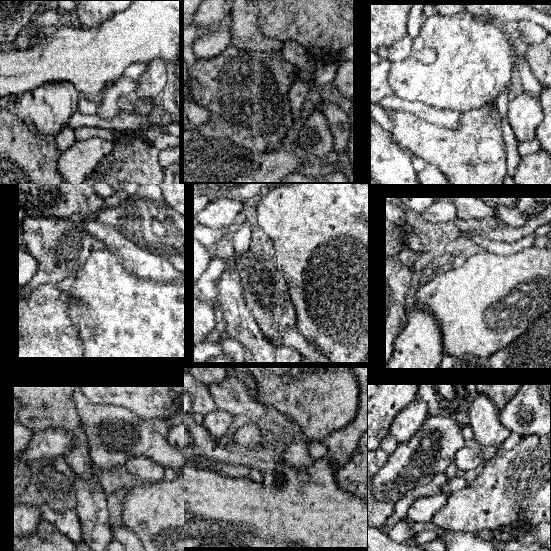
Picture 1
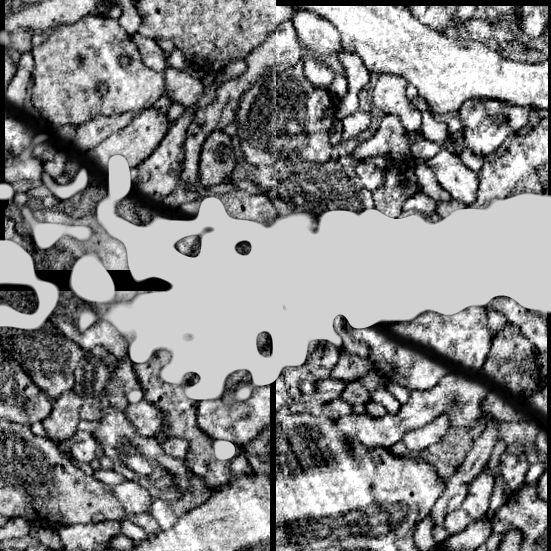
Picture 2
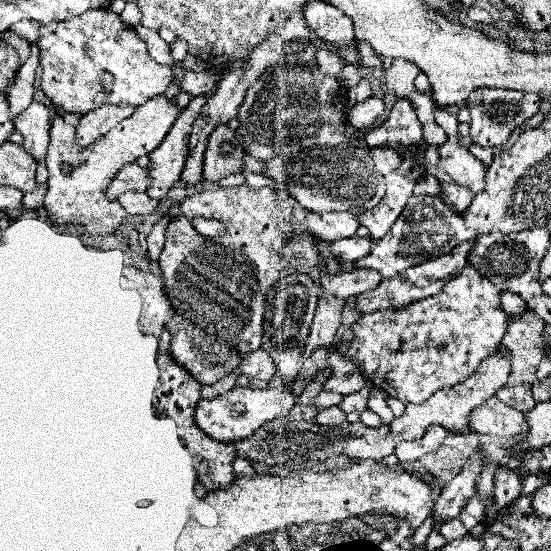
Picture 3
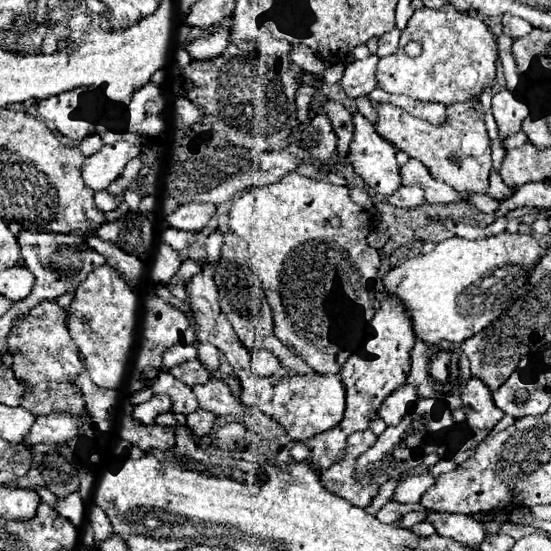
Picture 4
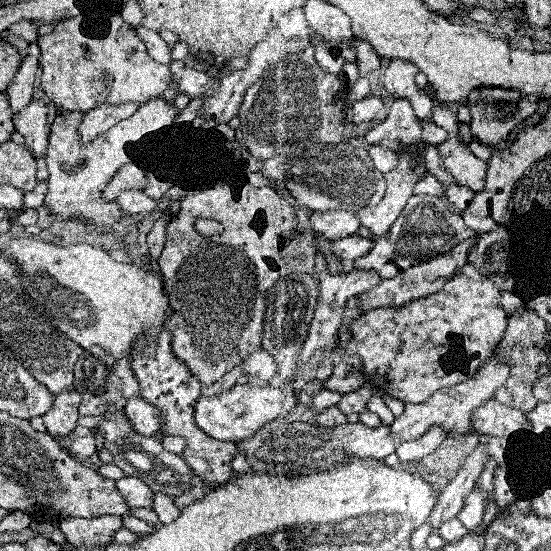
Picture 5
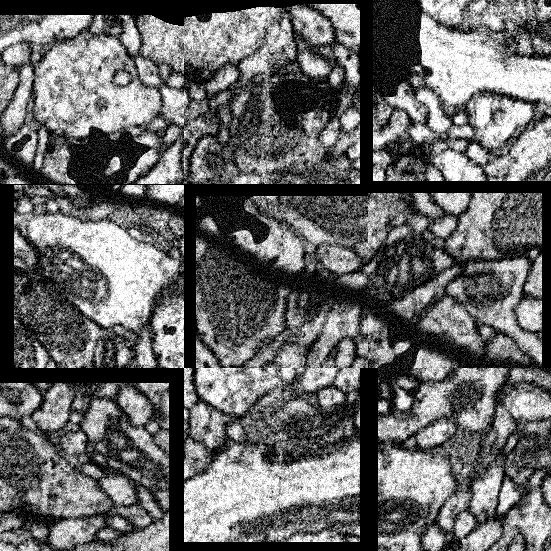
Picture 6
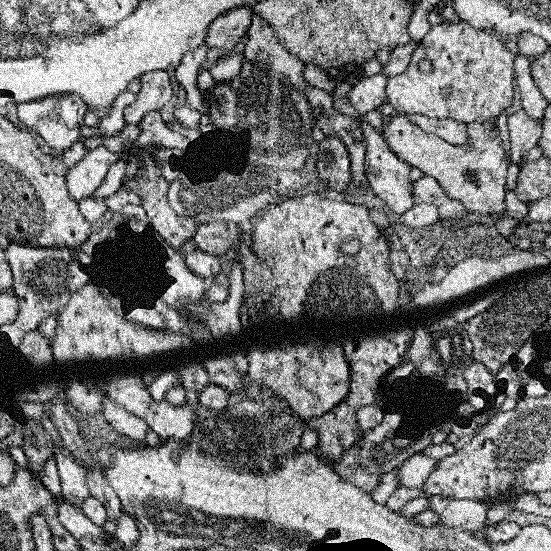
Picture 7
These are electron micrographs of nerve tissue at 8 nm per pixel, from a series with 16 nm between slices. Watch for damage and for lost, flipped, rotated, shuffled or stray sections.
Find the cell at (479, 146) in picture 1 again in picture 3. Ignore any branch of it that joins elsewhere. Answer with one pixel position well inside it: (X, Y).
(76, 193)

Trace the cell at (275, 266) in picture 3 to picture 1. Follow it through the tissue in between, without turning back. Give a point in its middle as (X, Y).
(343, 285)

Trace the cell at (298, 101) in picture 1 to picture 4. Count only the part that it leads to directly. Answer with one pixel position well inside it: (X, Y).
(304, 94)

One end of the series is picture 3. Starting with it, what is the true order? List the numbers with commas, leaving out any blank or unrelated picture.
3, 5, 2, 7, 6, 4, 1

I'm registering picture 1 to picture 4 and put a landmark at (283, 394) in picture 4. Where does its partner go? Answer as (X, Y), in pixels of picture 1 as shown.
(297, 393)

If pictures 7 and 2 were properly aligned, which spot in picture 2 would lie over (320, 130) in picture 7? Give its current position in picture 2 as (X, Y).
(229, 123)

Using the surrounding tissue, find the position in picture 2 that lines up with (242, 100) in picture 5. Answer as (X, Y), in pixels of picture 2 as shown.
(238, 107)

